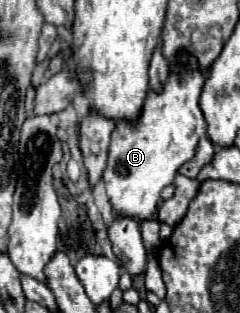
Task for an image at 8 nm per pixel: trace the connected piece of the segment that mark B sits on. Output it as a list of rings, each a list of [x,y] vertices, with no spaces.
[[[181,54],[179,62],[187,64],[189,70],[185,74],[171,74],[163,86],[163,92],[153,94],[149,92],[145,98],[143,112],[137,122],[117,122],[111,134],[111,148],[109,148],[109,162],[103,174],[103,182],[107,186],[109,200],[113,210],[119,216],[129,216],[135,220],[149,220],[157,212],[157,204],[161,200],[161,190],[173,182],[177,170],[195,156],[195,148],[199,140],[207,134],[207,122],[199,108],[199,94],[205,82],[205,74],[197,70],[197,62],[189,54]]]

